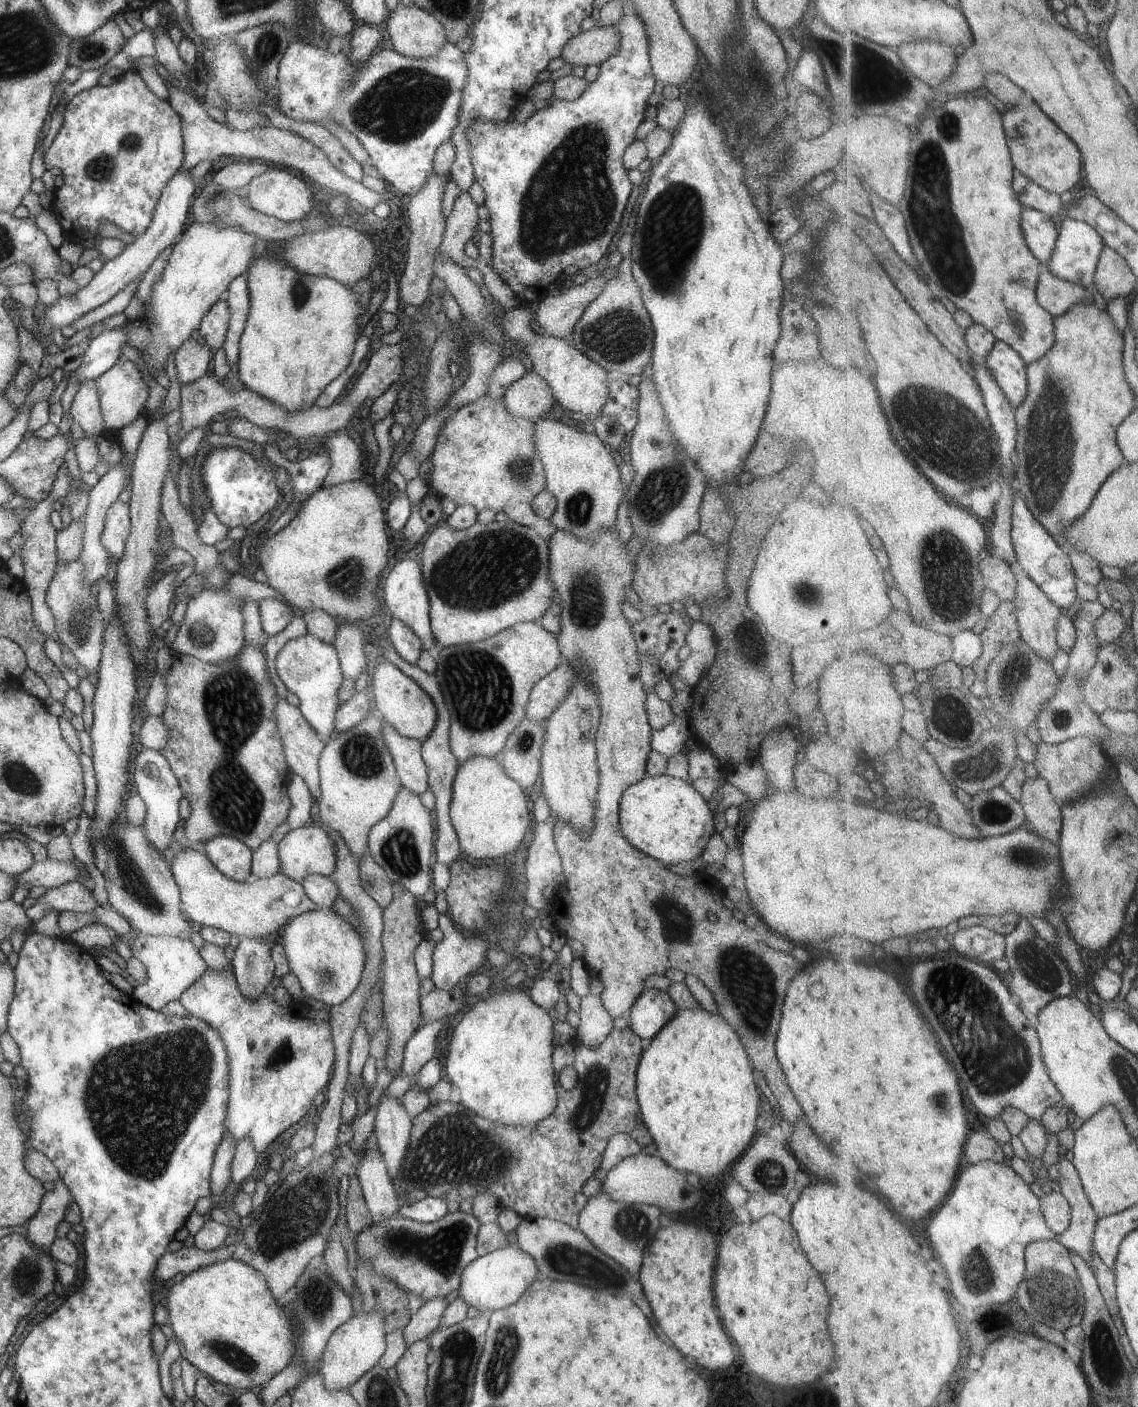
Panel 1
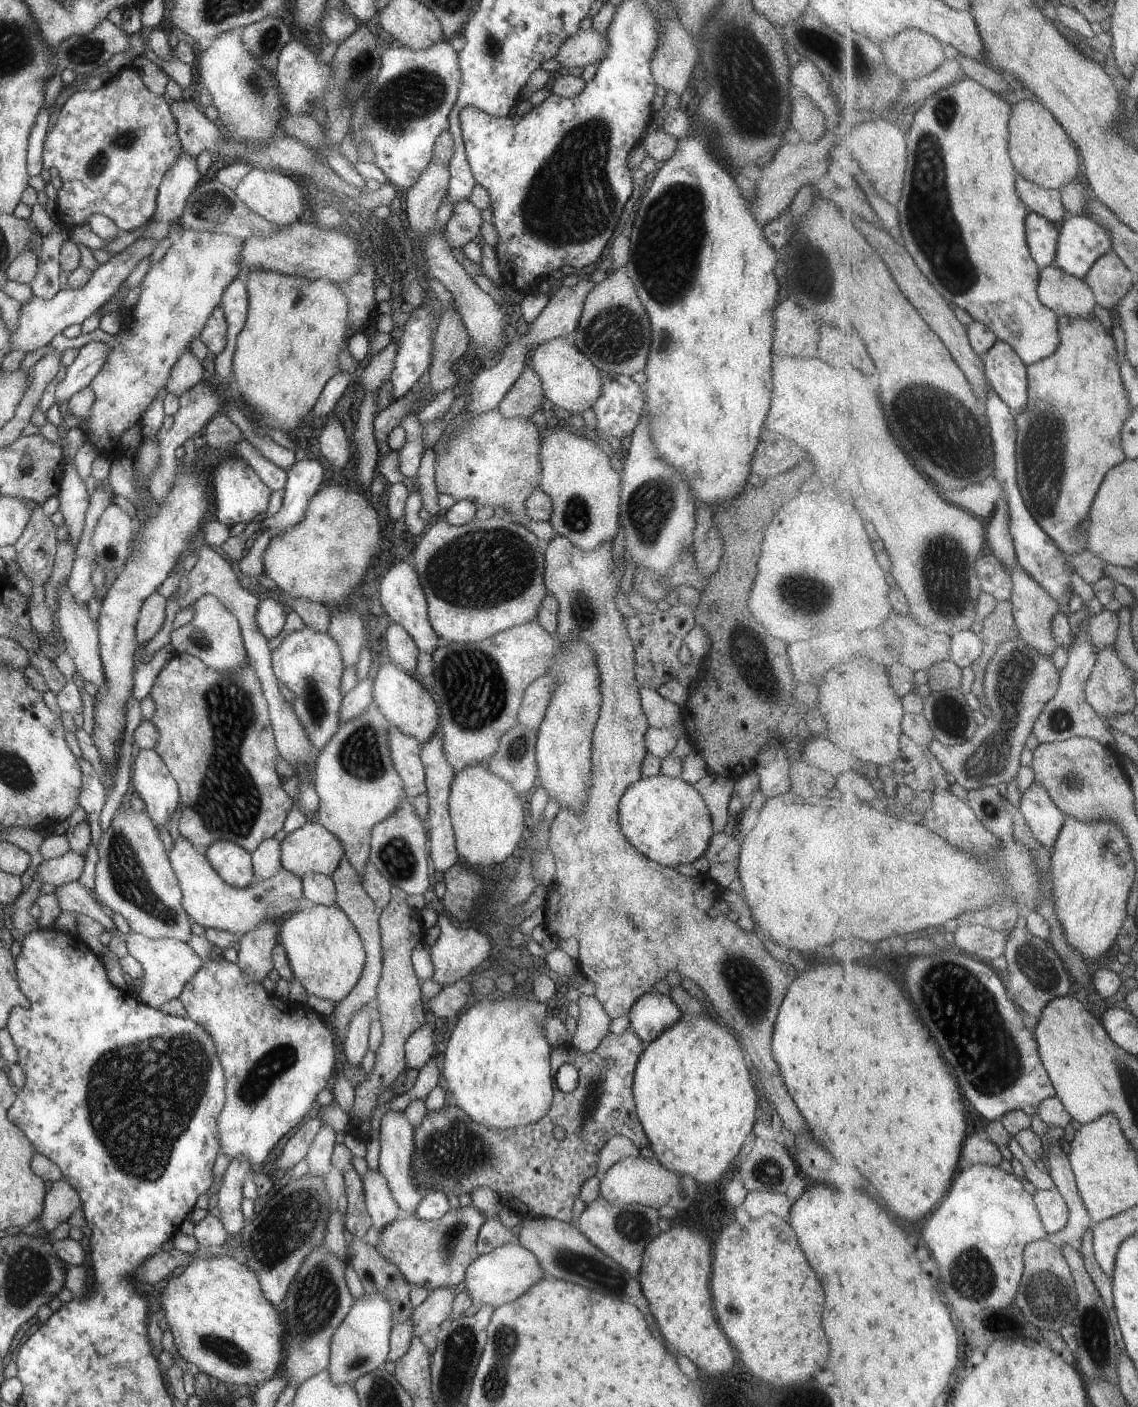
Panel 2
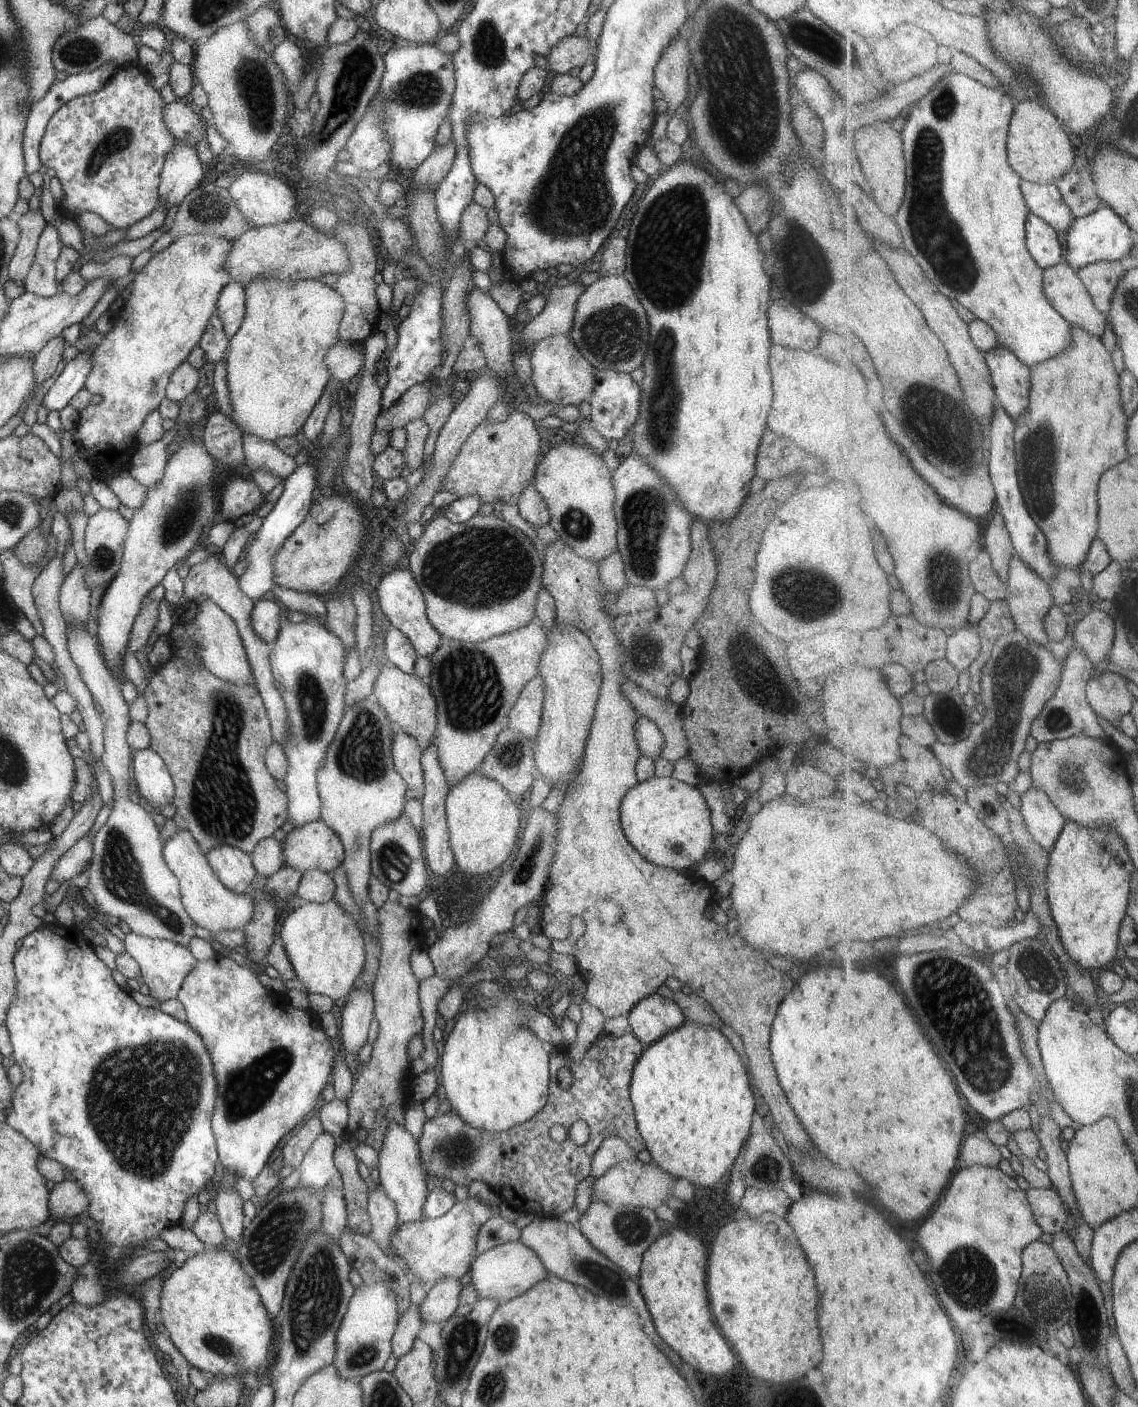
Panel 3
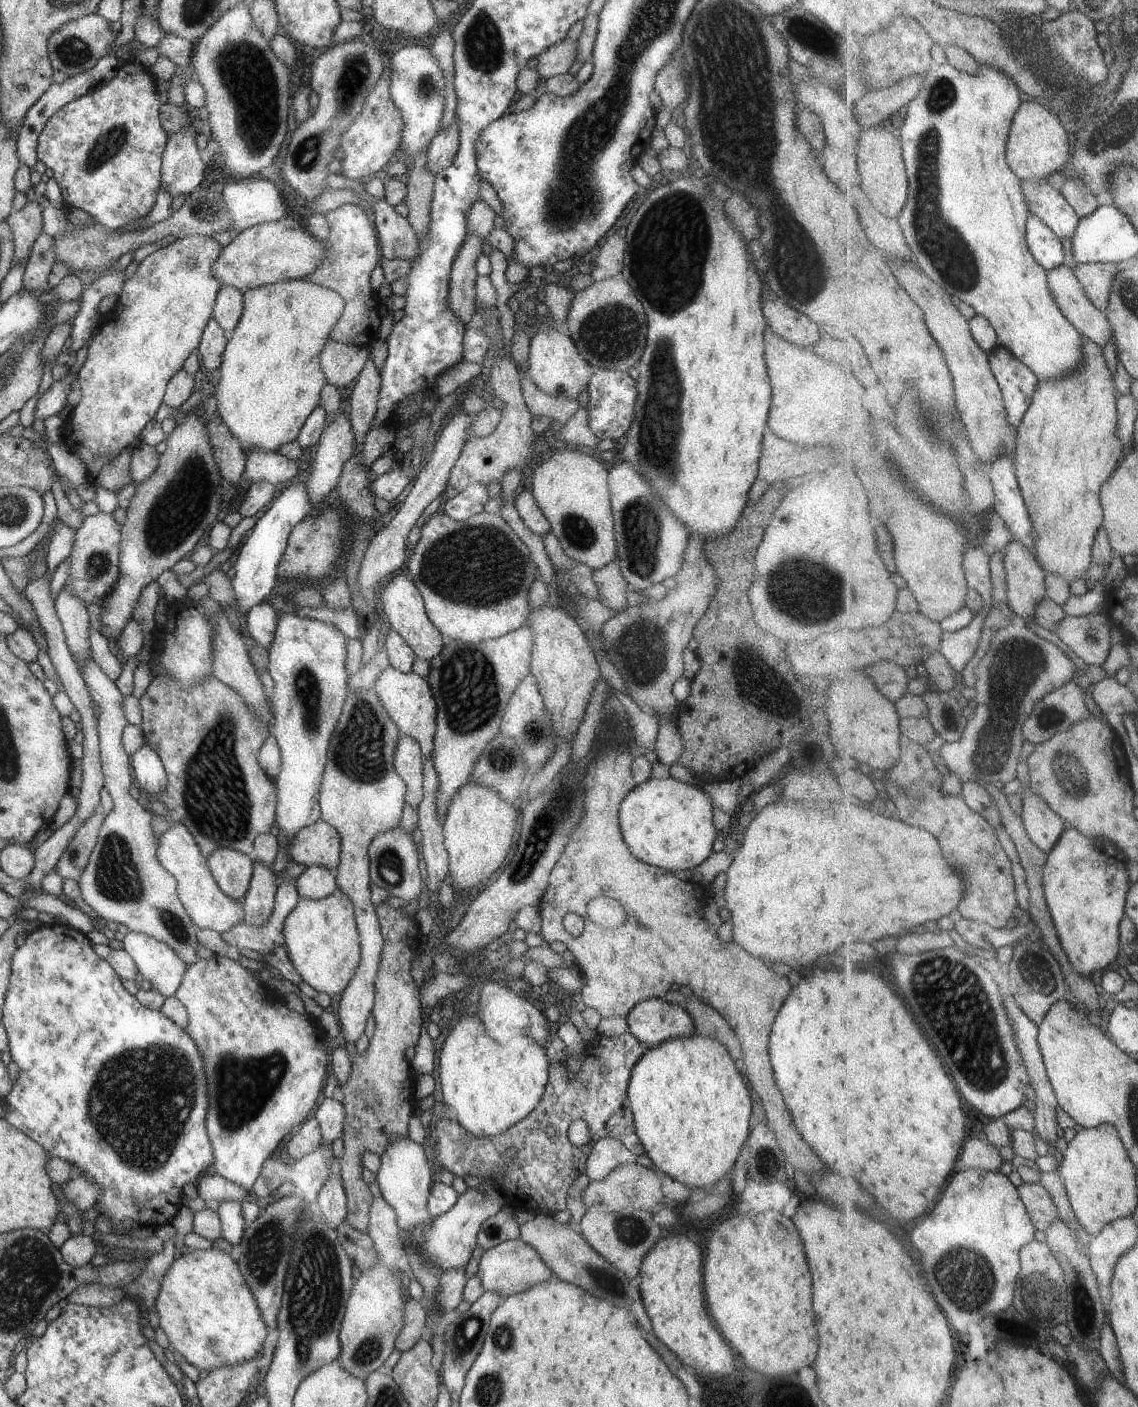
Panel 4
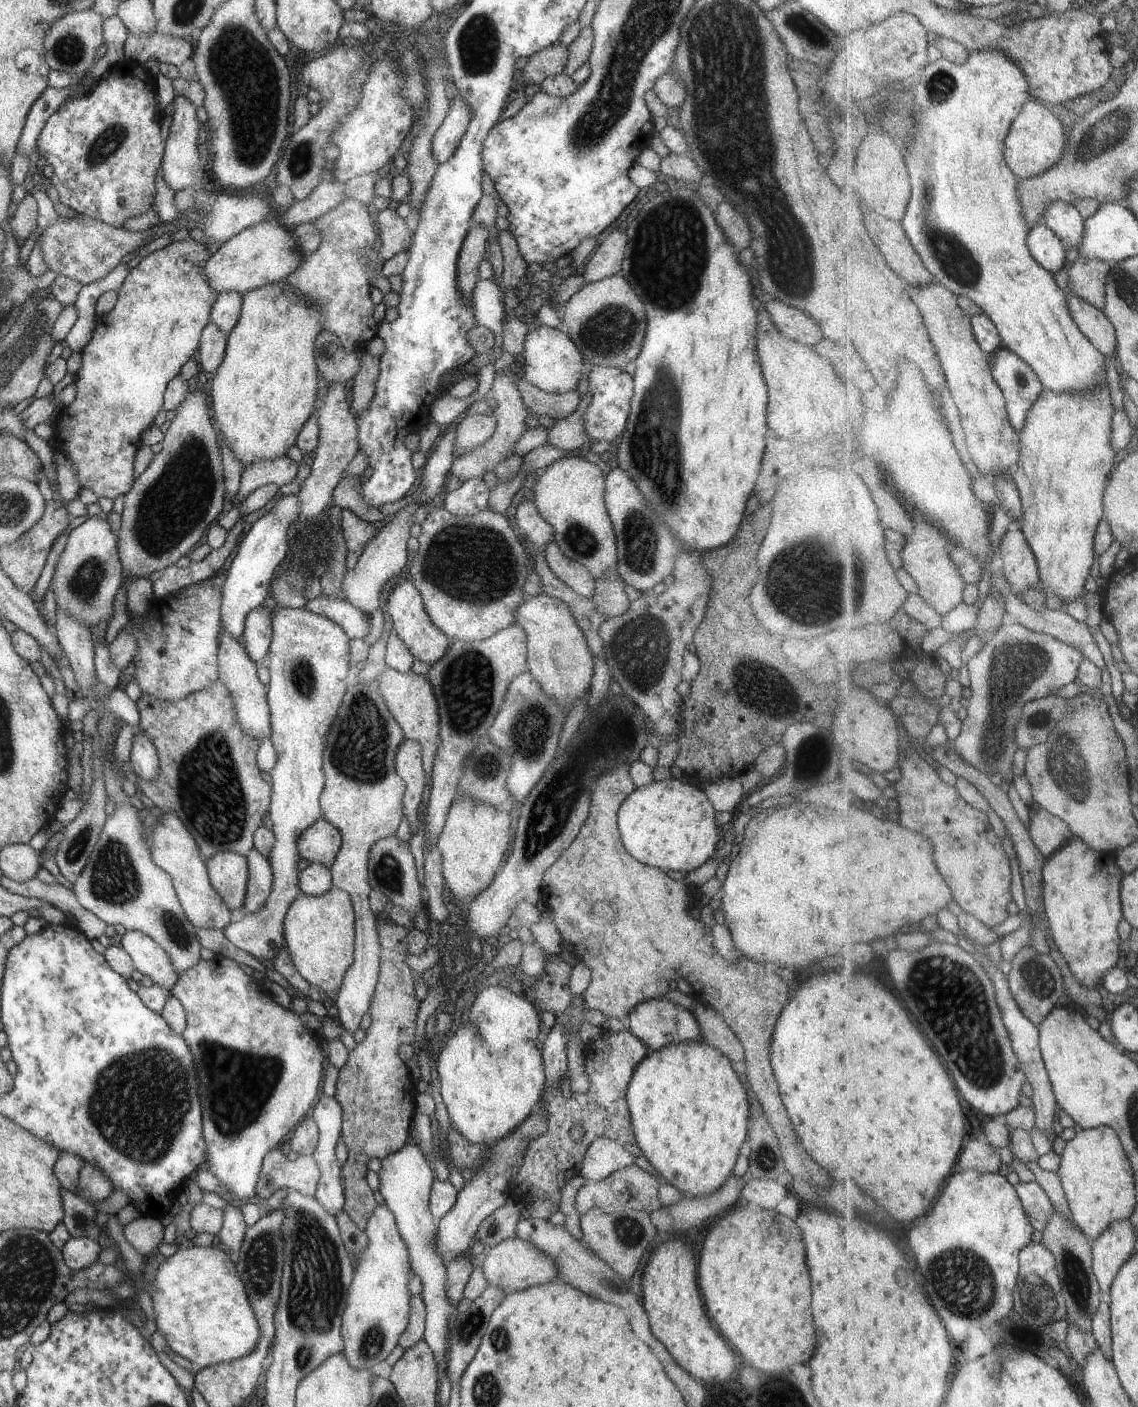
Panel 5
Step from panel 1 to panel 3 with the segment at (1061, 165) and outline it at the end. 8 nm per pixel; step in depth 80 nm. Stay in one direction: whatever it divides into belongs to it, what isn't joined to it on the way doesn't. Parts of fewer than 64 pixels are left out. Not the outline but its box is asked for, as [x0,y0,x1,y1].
[1008,99,1077,185]

